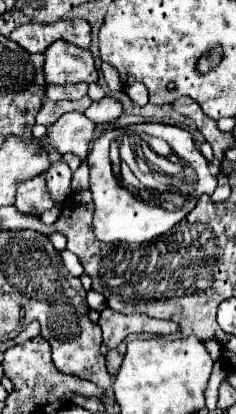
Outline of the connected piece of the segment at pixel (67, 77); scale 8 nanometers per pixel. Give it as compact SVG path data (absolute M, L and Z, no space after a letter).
M55 41L45 51L47 83L97 83L97 69L89 49L75 47L67 41Z

